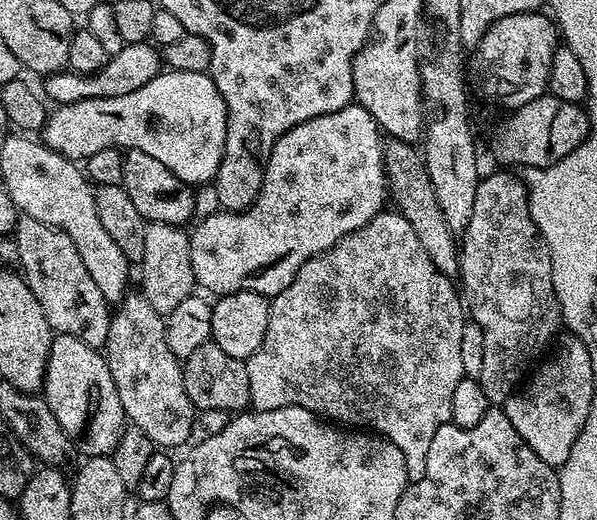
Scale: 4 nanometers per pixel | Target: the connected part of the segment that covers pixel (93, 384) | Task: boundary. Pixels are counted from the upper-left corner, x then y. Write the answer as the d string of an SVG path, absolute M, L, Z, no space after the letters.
M59 333L50 338L50 354L46 364L46 382L41 392L46 398L46 406L56 415L56 423L64 427L64 431L72 439L75 450L83 458L109 457L116 451L120 443L120 435L128 427L128 418L124 411L124 403L120 403L120 391L116 391L116 383L112 379L112 371L108 367L105 356L88 343L76 339L72 335Z

